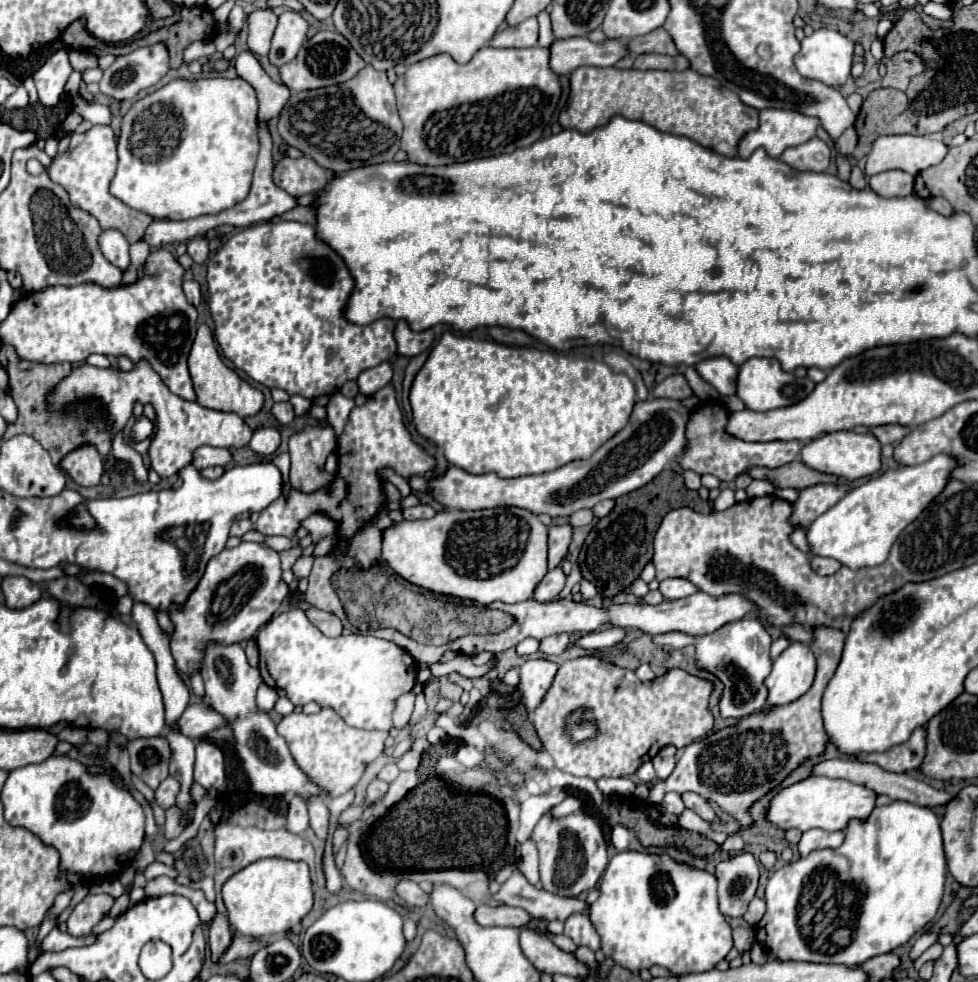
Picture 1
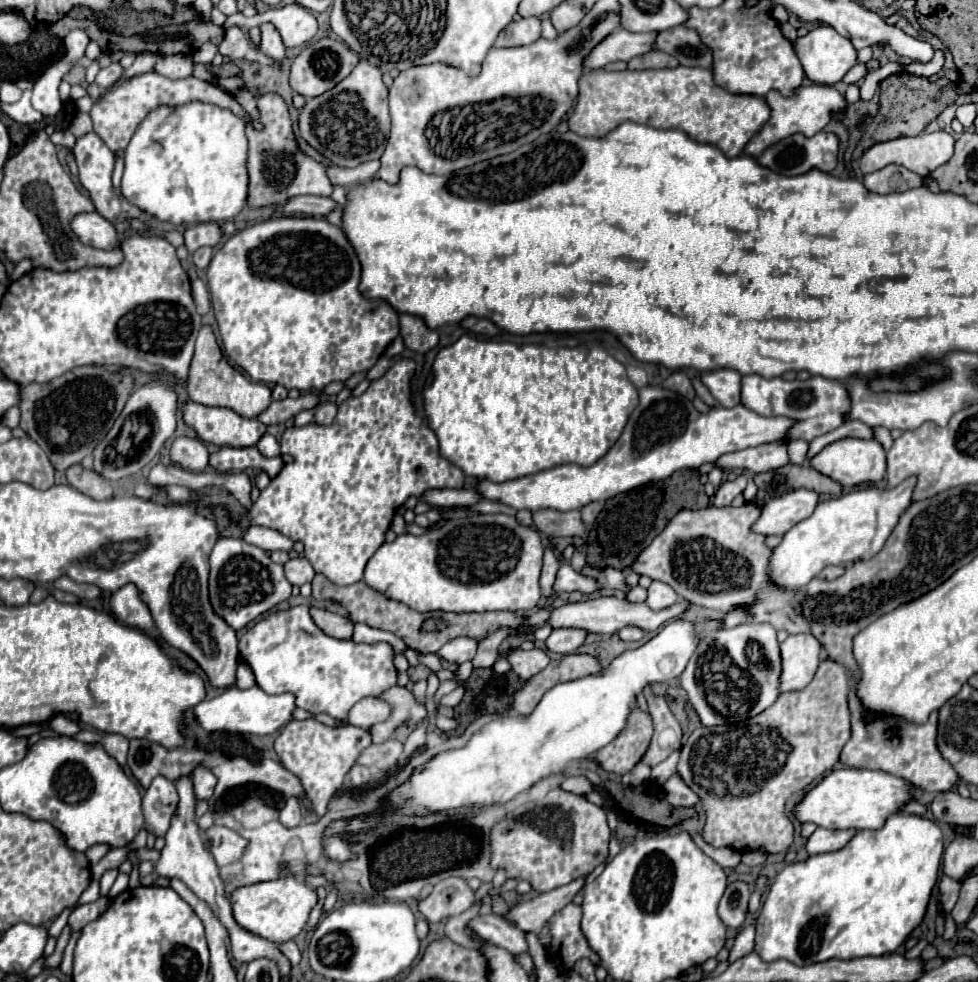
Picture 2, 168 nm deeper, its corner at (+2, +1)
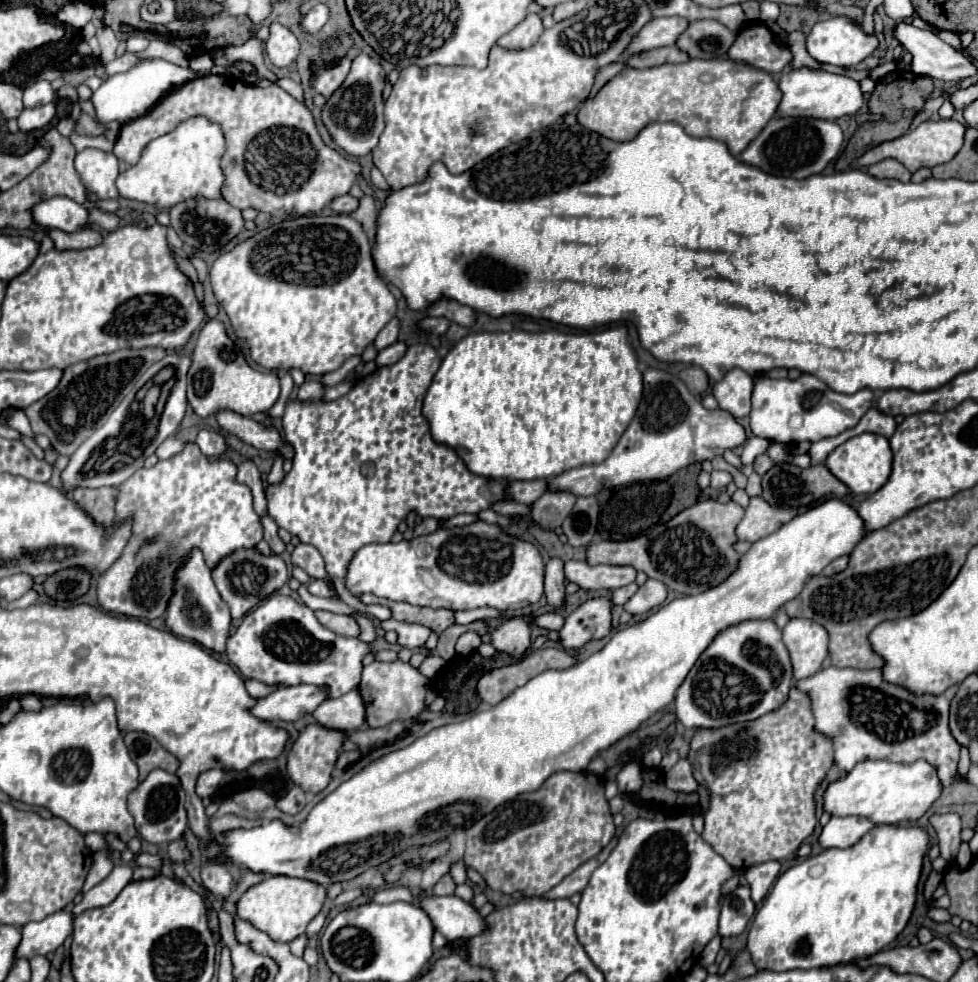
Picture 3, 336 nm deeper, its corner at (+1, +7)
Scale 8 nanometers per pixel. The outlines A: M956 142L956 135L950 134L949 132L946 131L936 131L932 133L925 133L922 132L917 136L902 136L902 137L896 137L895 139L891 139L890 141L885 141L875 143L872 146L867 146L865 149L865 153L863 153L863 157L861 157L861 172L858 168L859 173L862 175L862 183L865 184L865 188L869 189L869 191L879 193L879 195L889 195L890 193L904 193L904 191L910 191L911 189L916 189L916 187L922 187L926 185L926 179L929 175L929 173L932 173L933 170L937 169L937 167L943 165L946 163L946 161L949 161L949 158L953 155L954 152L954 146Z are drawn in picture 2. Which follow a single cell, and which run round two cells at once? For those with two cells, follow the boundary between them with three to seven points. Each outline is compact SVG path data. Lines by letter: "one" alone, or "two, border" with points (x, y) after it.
A: two, border (862, 175), (887, 164), (894, 163), (905, 166), (925, 179)

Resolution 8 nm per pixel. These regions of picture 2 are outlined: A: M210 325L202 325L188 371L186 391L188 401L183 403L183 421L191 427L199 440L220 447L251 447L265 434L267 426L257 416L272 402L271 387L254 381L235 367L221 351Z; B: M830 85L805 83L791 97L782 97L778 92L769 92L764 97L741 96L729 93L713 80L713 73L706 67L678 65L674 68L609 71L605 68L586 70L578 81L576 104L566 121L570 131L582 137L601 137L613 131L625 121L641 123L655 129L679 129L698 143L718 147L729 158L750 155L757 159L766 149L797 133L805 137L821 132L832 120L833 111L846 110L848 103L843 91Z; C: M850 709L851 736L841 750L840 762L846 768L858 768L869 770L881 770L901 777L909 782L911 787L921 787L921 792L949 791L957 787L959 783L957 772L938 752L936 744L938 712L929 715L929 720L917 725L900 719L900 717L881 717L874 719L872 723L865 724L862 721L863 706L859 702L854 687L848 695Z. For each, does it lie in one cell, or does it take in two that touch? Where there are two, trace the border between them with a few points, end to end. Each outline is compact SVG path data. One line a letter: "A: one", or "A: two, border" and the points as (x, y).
A: two, border (189, 400), (210, 406), (223, 406), (243, 416), (256, 418)
B: two, border (764, 97), (765, 104), (769, 110), (768, 119), (743, 148), (742, 153)
C: one

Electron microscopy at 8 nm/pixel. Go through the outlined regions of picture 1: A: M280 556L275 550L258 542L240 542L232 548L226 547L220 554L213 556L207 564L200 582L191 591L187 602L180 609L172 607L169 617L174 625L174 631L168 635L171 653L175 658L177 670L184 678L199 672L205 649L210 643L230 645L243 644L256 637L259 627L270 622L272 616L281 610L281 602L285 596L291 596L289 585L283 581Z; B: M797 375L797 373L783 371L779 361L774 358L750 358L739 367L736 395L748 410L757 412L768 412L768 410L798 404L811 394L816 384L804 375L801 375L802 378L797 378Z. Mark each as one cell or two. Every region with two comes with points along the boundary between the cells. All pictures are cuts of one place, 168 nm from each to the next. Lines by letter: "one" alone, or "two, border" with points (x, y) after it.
A: one
B: one

